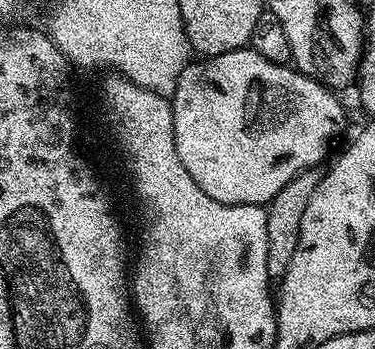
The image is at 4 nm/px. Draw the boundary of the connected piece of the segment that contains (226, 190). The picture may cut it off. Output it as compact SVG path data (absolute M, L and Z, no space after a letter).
M250 47L192 60L181 71L170 98L177 155L181 155L185 171L193 175L193 183L205 195L226 205L266 206L298 173L328 160L331 140L347 121L343 105L335 97L338 96L320 81L306 77L290 64L273 63Z

